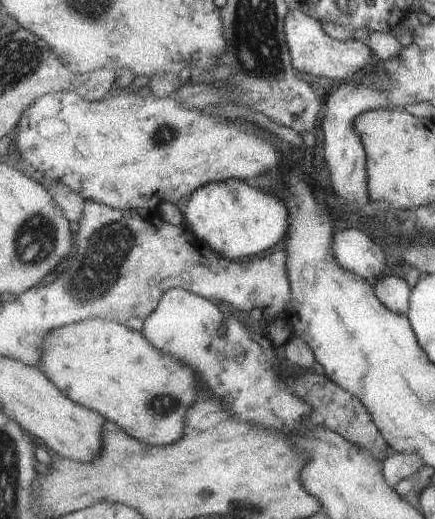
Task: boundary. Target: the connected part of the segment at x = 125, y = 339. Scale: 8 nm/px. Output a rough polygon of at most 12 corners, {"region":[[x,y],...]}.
{"region":[[116,321],[53,330],[38,368],[148,446],[182,438],[197,373]]}

